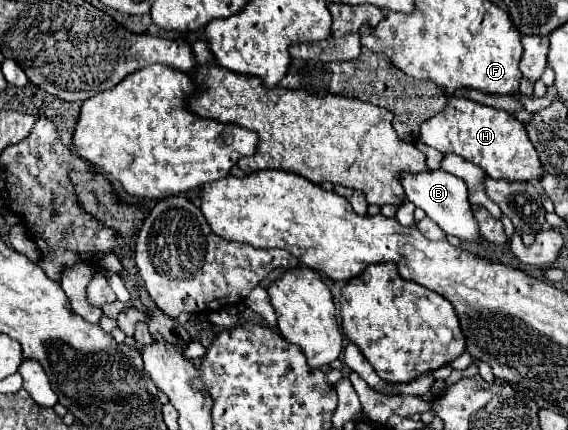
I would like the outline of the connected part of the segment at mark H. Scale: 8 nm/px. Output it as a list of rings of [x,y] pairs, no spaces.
[[[463,96],[447,98],[445,110],[421,124],[419,142],[439,150],[441,154],[459,154],[461,158],[481,166],[489,178],[507,182],[539,180],[543,170],[525,126],[509,112],[477,104]]]

